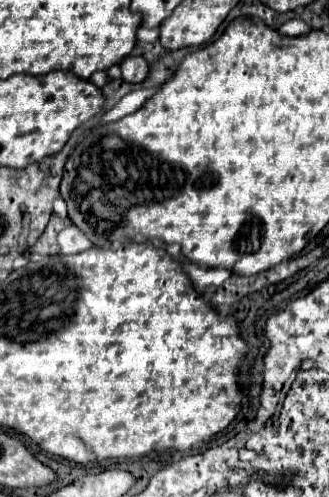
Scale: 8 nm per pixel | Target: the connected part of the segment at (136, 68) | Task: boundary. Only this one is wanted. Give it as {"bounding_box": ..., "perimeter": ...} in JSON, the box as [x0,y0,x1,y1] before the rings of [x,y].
{"bounding_box":[119,56,149,82],"perimeter":[[[129,56],[119,66],[121,66],[125,82],[143,82],[147,76],[147,70],[149,70],[143,56]]]}

